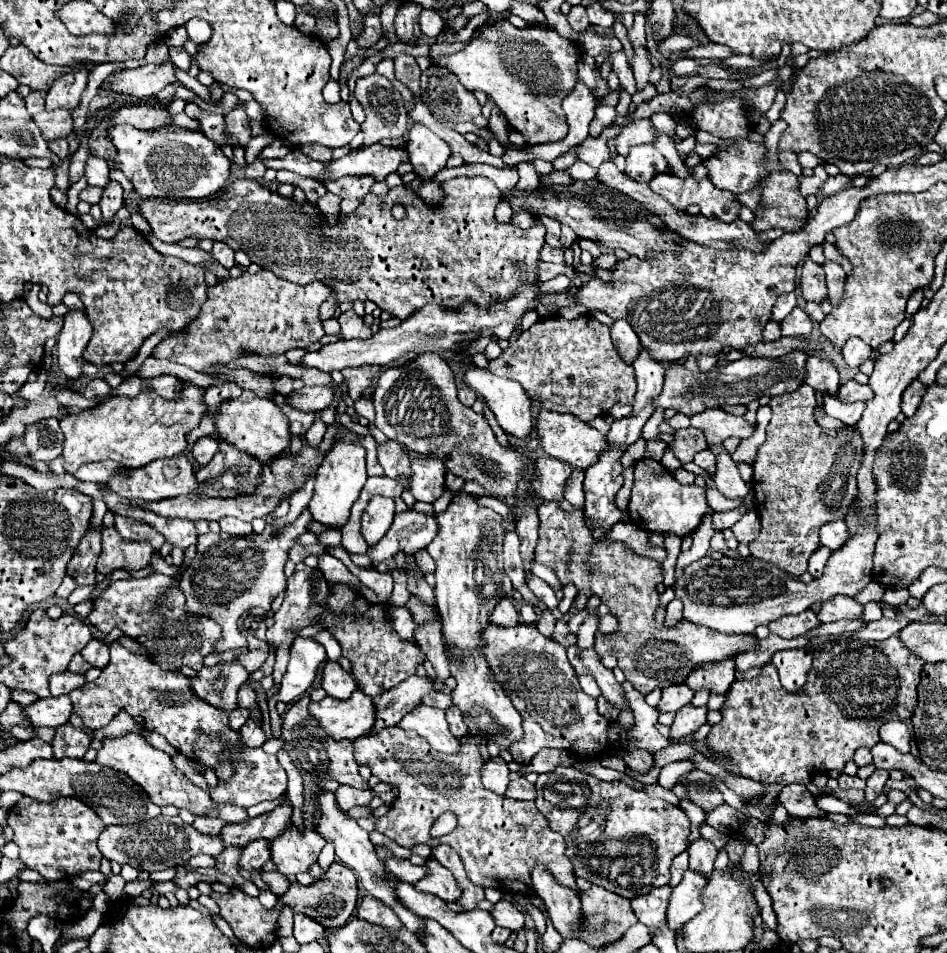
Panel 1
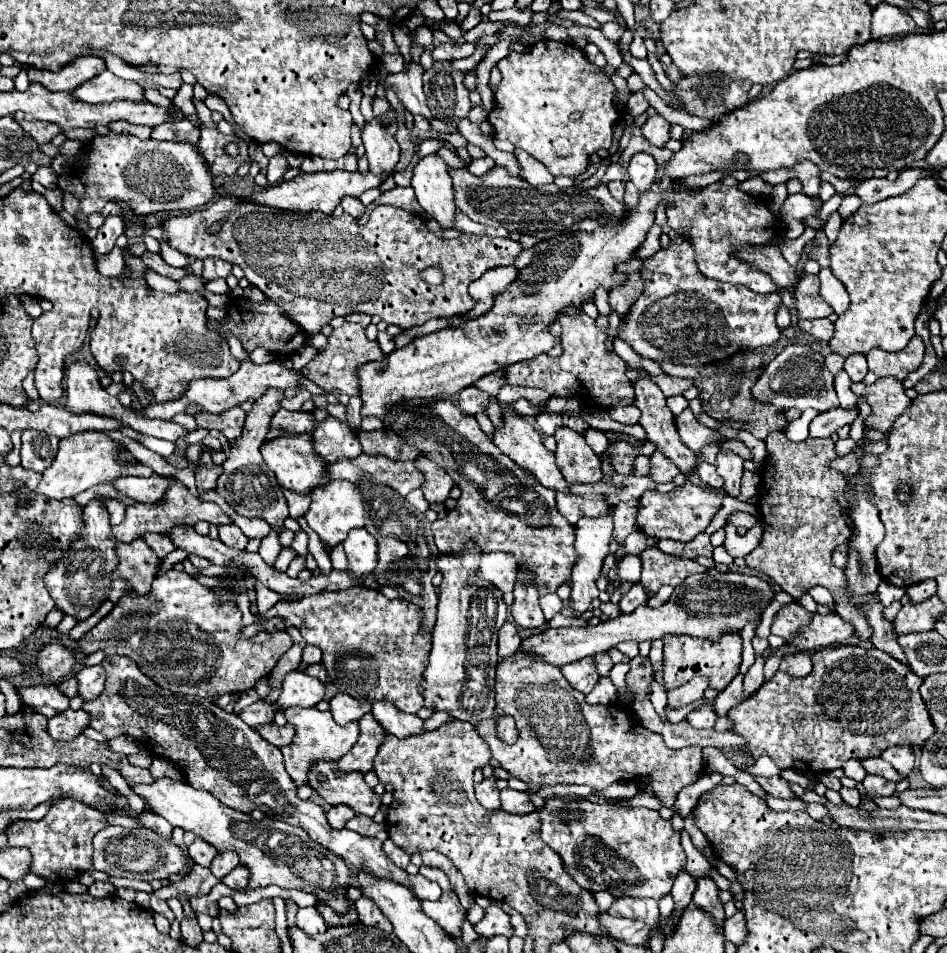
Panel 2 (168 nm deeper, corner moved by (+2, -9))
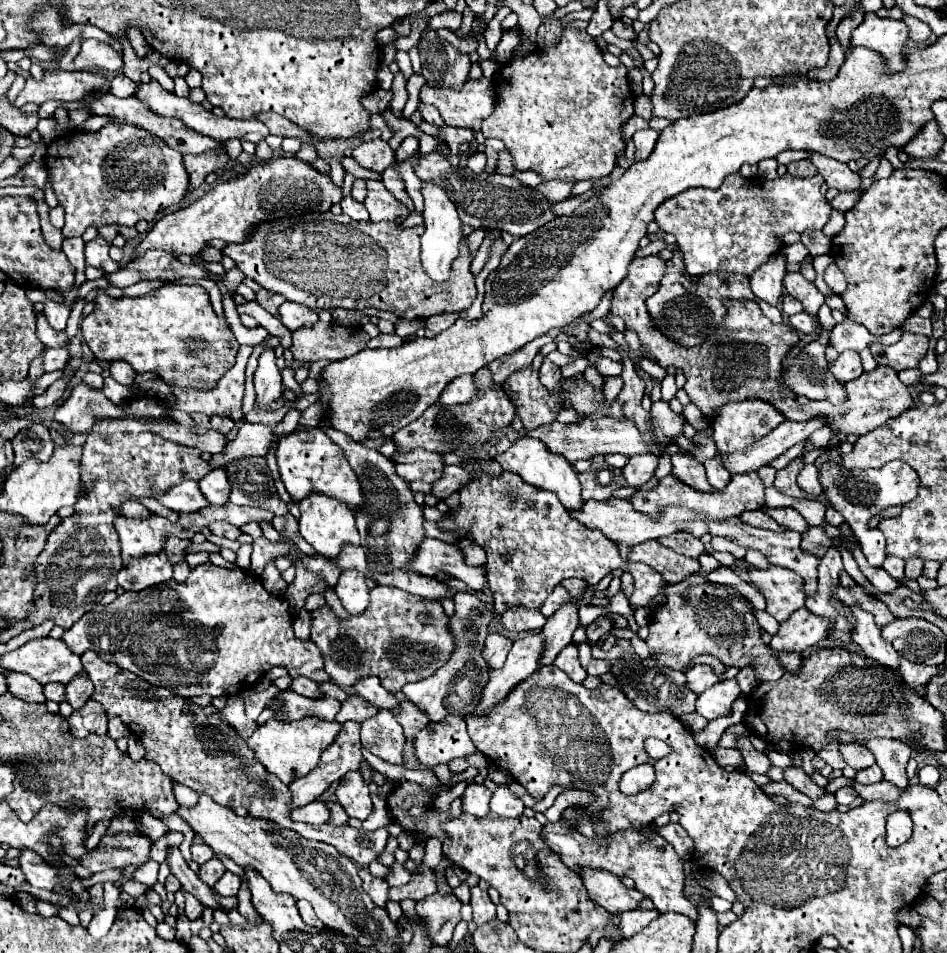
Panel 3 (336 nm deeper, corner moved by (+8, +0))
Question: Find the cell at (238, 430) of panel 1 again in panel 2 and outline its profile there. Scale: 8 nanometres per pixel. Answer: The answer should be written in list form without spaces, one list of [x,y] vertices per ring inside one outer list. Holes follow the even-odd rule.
[[[310,434],[302,436],[278,436],[278,440],[264,440],[260,446],[262,458],[266,466],[276,474],[276,480],[282,488],[288,488],[298,494],[306,494],[312,488],[326,484],[324,478],[324,460],[314,452],[312,448],[312,438]]]

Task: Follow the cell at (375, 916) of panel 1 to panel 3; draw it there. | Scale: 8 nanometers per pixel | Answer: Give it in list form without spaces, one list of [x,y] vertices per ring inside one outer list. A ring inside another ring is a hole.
[[[360,867],[360,877],[364,881],[364,891],[372,897],[372,901],[378,905],[378,907],[386,907],[386,901],[388,901],[388,883],[386,879],[378,879],[374,877],[368,867]]]

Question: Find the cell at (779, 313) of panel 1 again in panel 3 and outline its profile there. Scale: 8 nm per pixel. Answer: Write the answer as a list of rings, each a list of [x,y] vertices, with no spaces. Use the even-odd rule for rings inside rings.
[[[740,173],[728,175],[720,189],[688,189],[666,199],[656,209],[656,223],[664,233],[676,237],[690,275],[714,271],[740,273],[750,277],[768,257],[782,249],[782,237],[790,231],[820,231],[832,207],[820,193],[822,175],[792,177],[786,173],[774,181],[746,179]]]

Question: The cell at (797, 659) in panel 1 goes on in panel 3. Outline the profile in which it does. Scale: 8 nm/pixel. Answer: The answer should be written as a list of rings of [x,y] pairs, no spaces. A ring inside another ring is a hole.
[[[704,583],[690,585],[686,591],[668,595],[666,603],[650,613],[650,637],[646,639],[650,649],[662,649],[660,663],[666,667],[684,671],[692,657],[710,653],[718,657],[726,667],[754,667],[758,681],[778,681],[784,675],[784,667],[774,657],[774,649],[760,639],[760,625],[754,617],[752,603],[736,593],[726,591],[722,585]],[[688,599],[688,603],[684,603]],[[728,637],[728,639],[716,639]]]

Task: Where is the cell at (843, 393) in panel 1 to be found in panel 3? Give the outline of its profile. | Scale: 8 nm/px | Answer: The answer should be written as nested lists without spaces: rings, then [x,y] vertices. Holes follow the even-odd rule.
[[[810,419],[806,423],[784,421],[780,427],[772,429],[764,439],[752,443],[752,447],[748,447],[748,451],[728,455],[724,459],[724,467],[732,475],[758,471],[760,467],[770,465],[772,459],[780,457],[792,445],[796,445],[800,441],[806,441],[820,427],[824,427],[822,419]]]

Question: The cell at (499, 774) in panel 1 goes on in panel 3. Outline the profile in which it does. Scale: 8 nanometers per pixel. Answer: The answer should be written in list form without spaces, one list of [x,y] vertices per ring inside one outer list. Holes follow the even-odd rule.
[[[470,783],[462,795],[462,811],[476,815],[476,817],[484,817],[490,813],[490,789],[486,785],[478,785],[478,783]]]

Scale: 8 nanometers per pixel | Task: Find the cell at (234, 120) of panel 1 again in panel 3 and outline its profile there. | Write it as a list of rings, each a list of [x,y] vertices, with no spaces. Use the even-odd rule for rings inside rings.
[[[204,153],[204,155],[184,155],[184,167],[190,177],[190,189],[198,189],[204,183],[204,177],[220,169],[228,161],[224,153]]]

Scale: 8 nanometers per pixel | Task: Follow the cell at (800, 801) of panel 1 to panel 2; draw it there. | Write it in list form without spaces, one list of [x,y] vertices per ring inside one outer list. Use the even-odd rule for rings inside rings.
[[[756,778],[756,782],[772,796],[780,796],[784,800],[792,800],[794,798],[794,792],[790,790],[790,784],[784,780],[784,778]]]

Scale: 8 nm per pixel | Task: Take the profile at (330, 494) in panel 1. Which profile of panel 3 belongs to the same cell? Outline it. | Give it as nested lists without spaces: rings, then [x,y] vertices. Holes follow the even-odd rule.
[[[312,493],[308,495],[308,499],[302,499],[300,503],[300,535],[314,547],[314,551],[318,555],[324,555],[324,557],[336,557],[340,555],[342,547],[346,543],[352,543],[352,545],[360,545],[360,535],[356,531],[356,519],[354,519],[354,513],[348,511],[346,503],[338,501],[338,499],[330,499],[322,493]]]

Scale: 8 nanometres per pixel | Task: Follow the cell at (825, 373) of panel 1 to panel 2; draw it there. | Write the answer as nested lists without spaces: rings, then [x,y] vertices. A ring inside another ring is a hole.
[[[828,354],[824,364],[826,364],[826,370],[830,370],[832,376],[836,376],[844,368],[844,358],[838,356],[838,354]]]

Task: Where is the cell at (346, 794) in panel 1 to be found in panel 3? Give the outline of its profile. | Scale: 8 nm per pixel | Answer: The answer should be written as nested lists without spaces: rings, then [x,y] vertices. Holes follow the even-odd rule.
[[[312,801],[300,809],[294,809],[290,815],[292,821],[300,823],[314,823],[314,825],[324,825],[330,819],[330,811],[322,801]]]

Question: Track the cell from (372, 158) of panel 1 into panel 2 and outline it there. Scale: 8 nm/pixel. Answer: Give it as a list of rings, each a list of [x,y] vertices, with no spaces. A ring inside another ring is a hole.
[[[334,170],[334,172],[314,172],[314,174],[298,174],[296,178],[288,180],[288,182],[278,182],[274,186],[264,188],[262,192],[254,192],[248,200],[258,202],[258,204],[266,204],[272,208],[280,208],[280,210],[298,210],[298,212],[324,212],[324,214],[332,214],[334,208],[340,204],[342,196],[360,196],[362,192],[366,192],[368,188],[378,188],[388,176],[374,176],[372,172],[360,174],[356,172],[348,172],[348,170]]]

